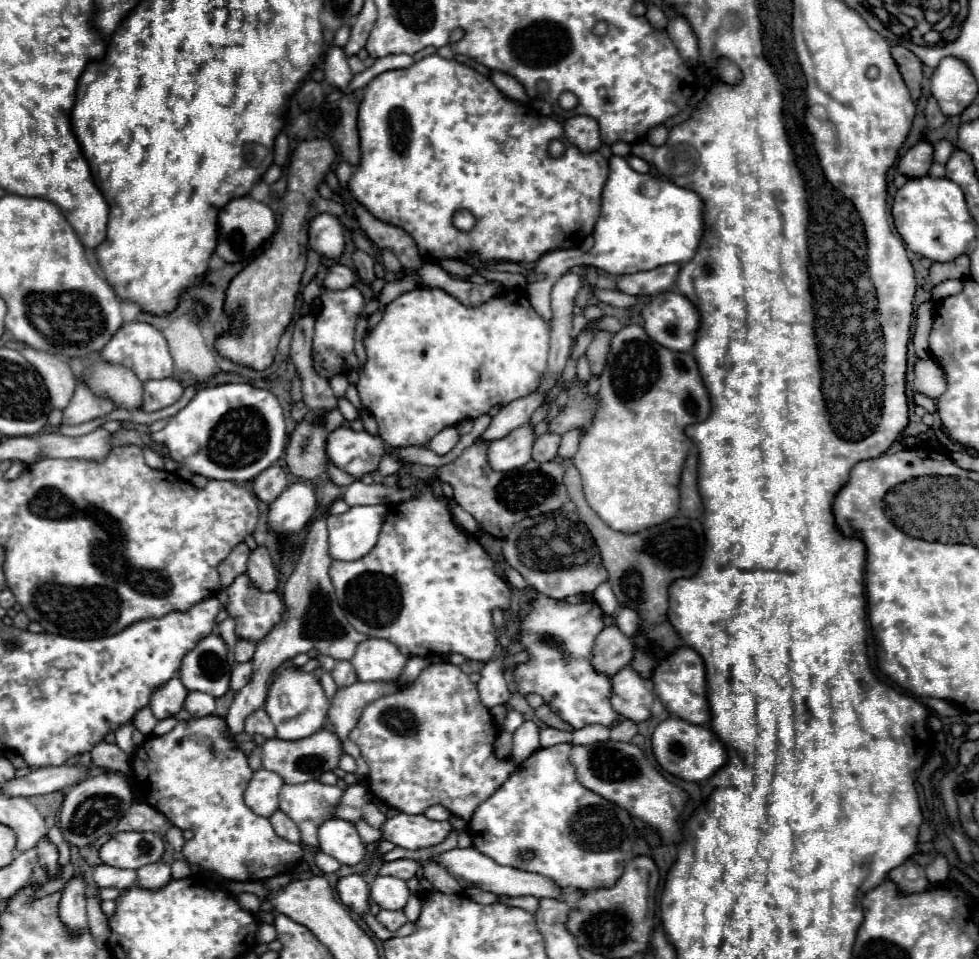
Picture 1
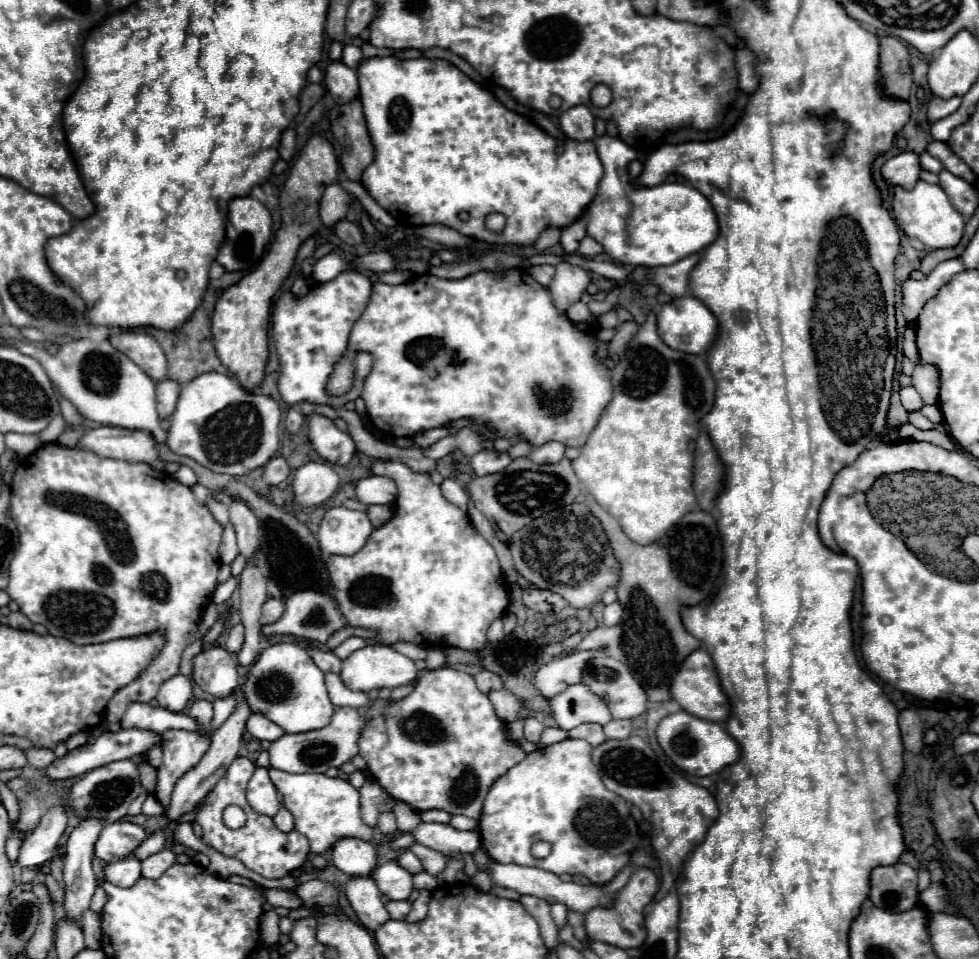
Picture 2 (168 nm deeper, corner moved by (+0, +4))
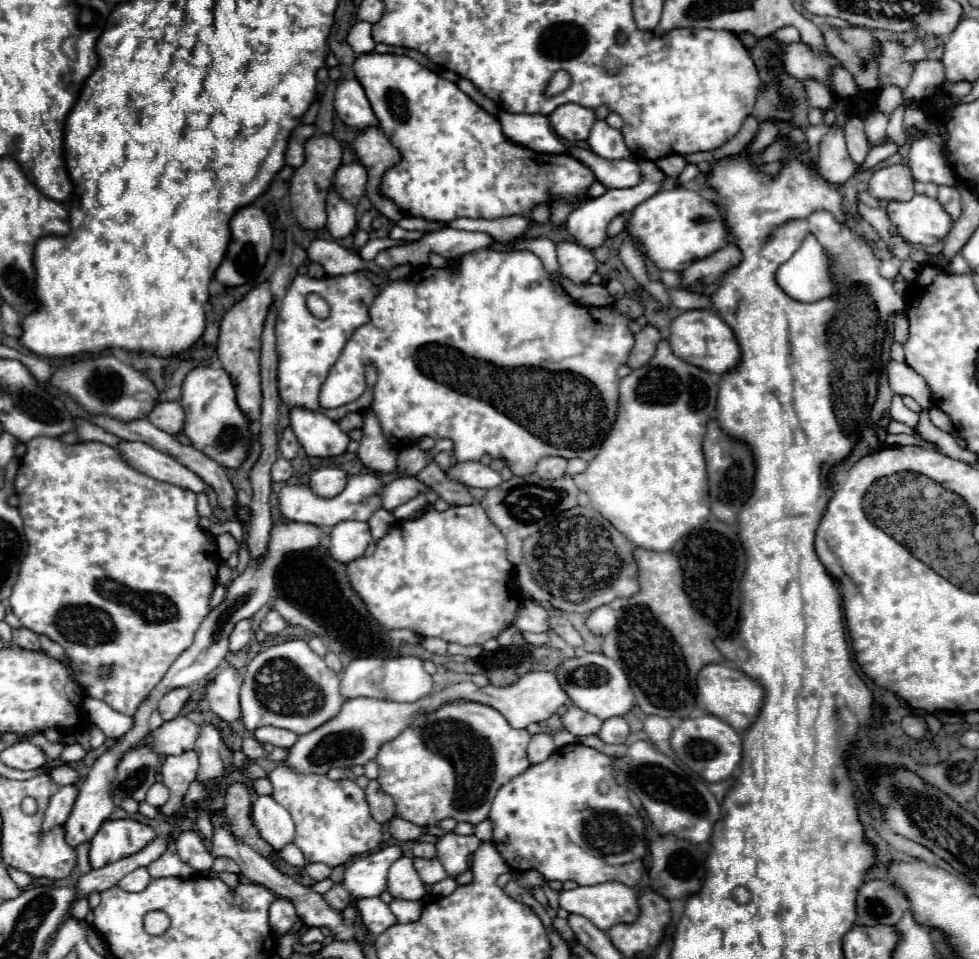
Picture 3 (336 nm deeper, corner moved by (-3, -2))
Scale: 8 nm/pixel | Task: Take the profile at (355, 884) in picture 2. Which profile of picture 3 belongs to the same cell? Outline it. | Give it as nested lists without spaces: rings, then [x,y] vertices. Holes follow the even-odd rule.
[[[370,897],[370,899],[358,899],[356,909],[362,915],[364,927],[376,937],[384,933],[388,927],[396,923],[390,907],[380,899],[380,897]]]

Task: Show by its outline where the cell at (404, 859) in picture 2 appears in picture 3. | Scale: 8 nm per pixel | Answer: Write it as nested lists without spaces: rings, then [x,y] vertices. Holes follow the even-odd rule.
[[[436,857],[434,859],[414,859],[414,867],[426,885],[434,885],[446,879],[446,871]]]

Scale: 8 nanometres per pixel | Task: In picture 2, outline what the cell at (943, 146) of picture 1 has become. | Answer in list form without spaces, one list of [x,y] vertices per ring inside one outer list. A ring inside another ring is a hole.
[[[923,151],[921,153],[921,167],[927,171],[933,171],[933,173],[939,173],[943,169],[943,163],[937,157],[933,157],[929,151]]]

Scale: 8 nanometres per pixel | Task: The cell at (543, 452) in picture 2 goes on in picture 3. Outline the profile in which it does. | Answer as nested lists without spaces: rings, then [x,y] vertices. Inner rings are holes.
[[[544,457],[536,467],[536,475],[542,479],[560,479],[564,473],[566,473],[566,459],[562,457]]]

